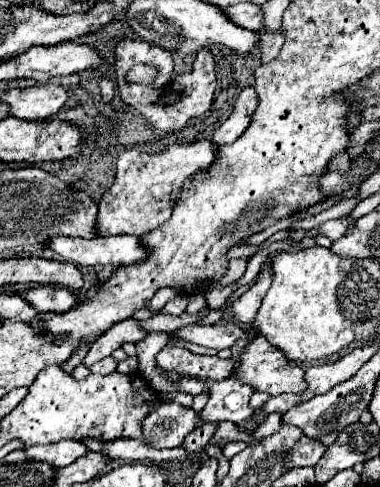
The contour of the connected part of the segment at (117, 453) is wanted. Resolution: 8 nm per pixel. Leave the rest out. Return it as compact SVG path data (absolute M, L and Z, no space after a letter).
M83 437L81 439L89 451L95 453L103 453L111 459L123 459L123 461L143 461L149 459L153 463L161 463L161 461L171 461L171 459L183 459L187 457L187 453L182 447L155 449L149 447L141 441L135 439L115 439L115 441L97 441L97 439L89 439Z

